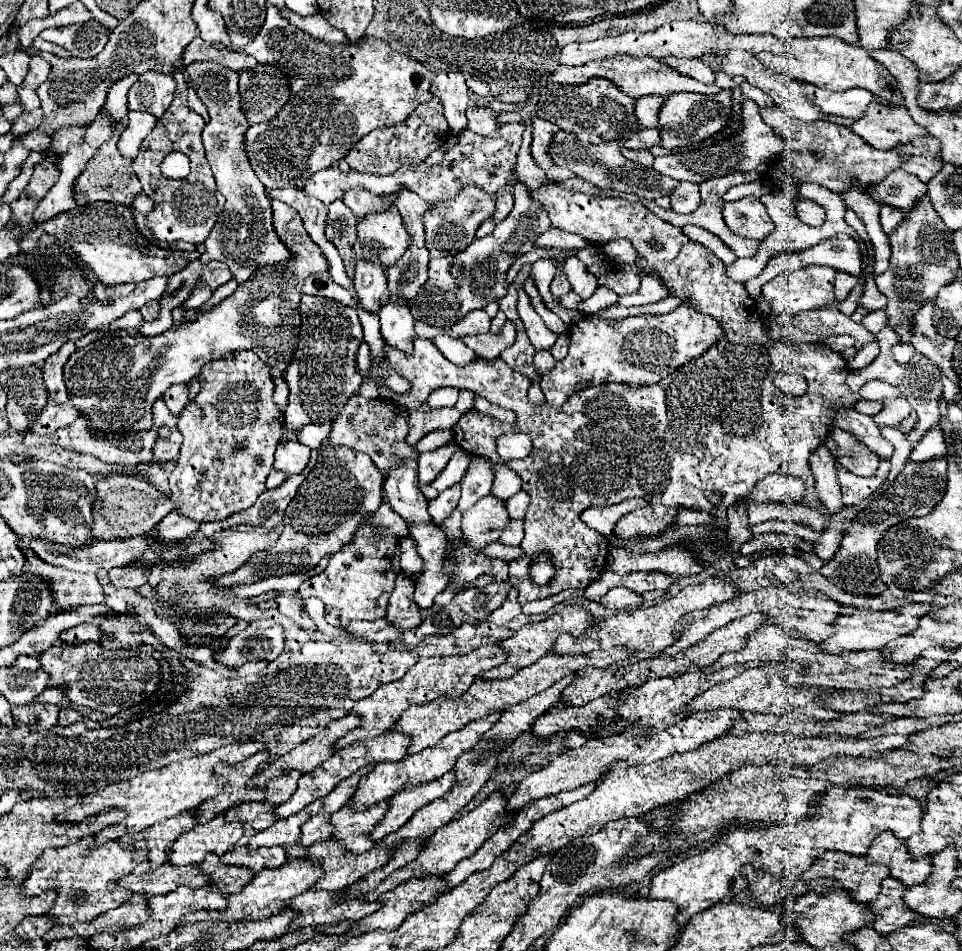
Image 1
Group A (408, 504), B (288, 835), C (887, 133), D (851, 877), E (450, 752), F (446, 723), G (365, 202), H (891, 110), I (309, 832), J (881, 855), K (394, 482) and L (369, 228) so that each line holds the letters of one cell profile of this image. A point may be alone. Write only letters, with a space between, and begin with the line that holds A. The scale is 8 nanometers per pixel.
A K
B
C H
D
E
F
G
I
J
L

